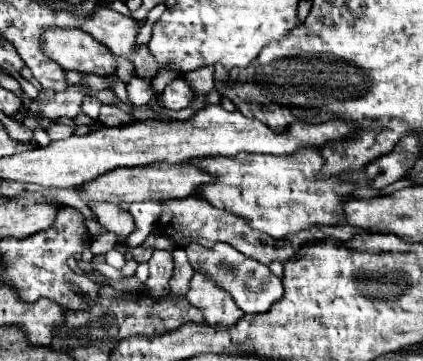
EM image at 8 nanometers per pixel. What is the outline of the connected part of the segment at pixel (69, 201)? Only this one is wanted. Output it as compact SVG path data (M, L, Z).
M25 184L25 189L30 192L38 192L47 201L54 201L63 207L72 207L79 210L86 219L96 219L91 209L87 207L79 197L78 188L70 187L65 189L45 188L37 184Z

